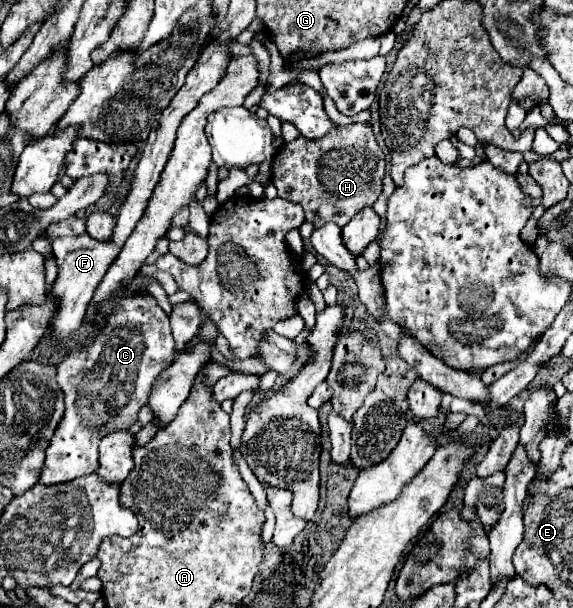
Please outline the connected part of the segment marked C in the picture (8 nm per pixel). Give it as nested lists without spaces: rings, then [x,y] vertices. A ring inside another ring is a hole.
[[[148,292],[120,298],[98,332],[90,344],[66,352],[56,366],[56,382],[66,396],[66,412],[46,448],[40,484],[52,486],[94,474],[100,466],[100,440],[110,432],[128,430],[138,420],[138,410],[148,402],[154,380],[176,358],[168,316]]]

